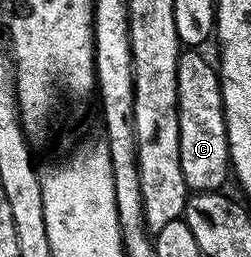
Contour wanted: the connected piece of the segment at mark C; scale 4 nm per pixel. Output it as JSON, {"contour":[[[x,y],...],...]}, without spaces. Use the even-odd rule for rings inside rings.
{"contour":[[[186,49],[176,61],[176,105],[178,106],[178,124],[180,125],[180,173],[184,173],[187,192],[221,192],[232,175],[228,133],[224,117],[222,100],[222,81],[220,71],[202,56],[198,49]]]}

